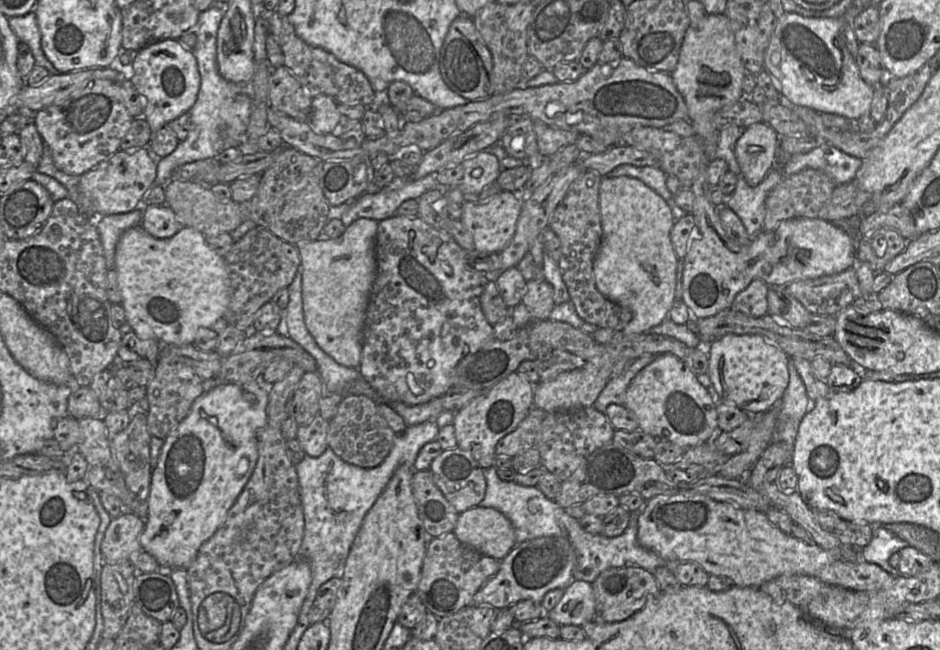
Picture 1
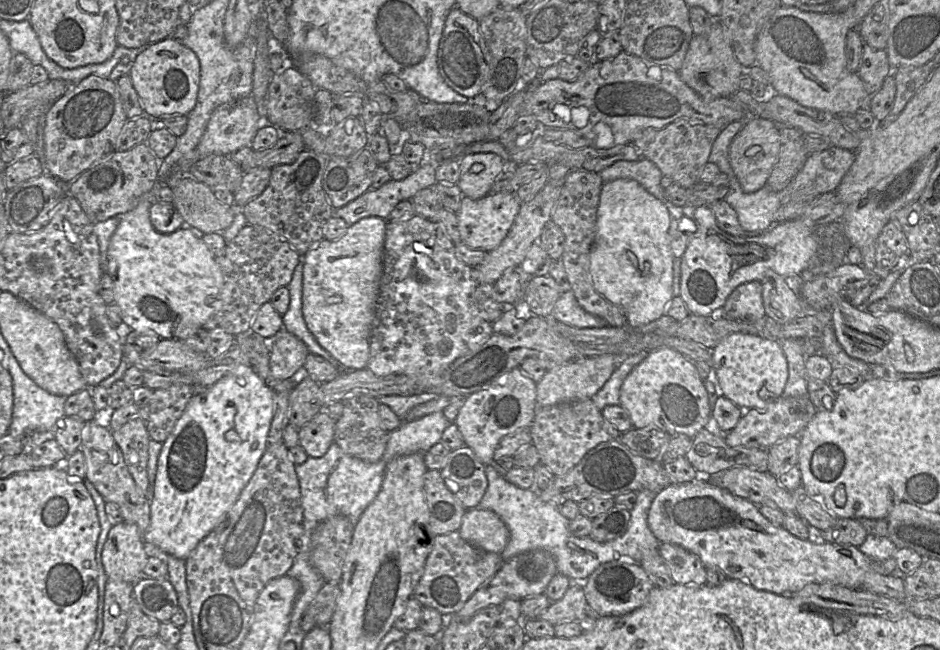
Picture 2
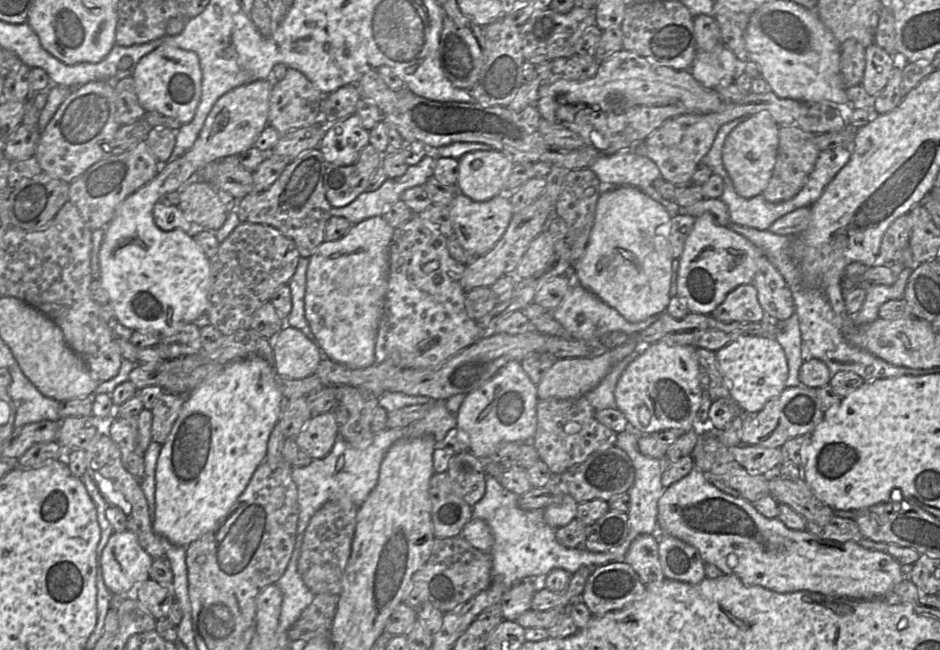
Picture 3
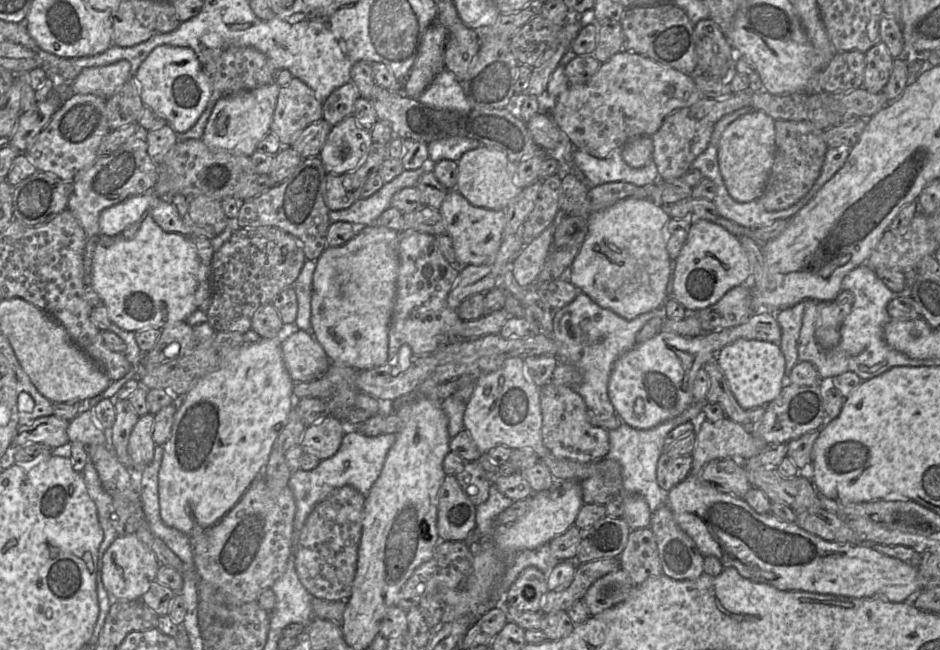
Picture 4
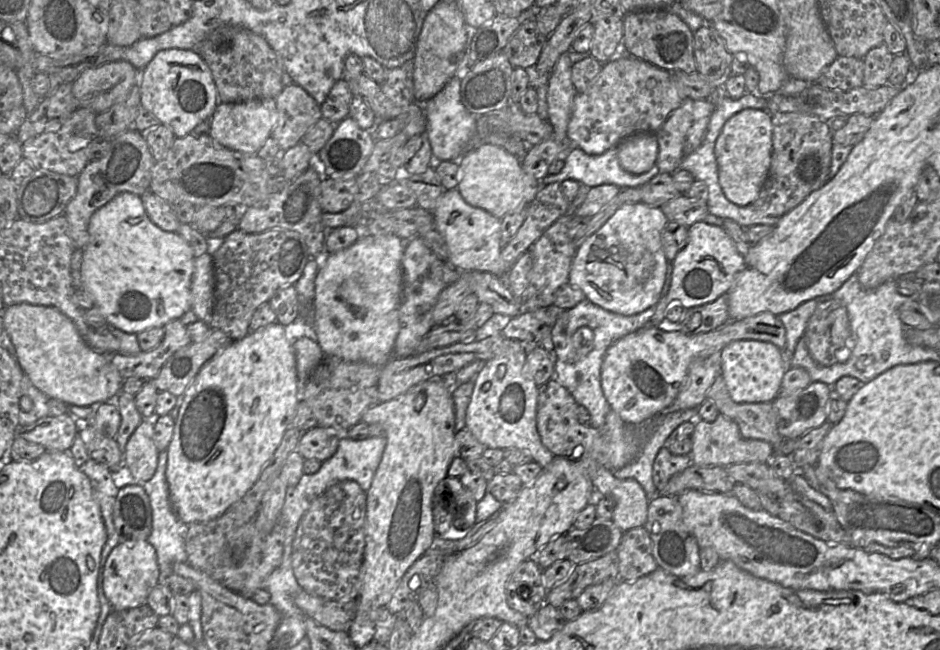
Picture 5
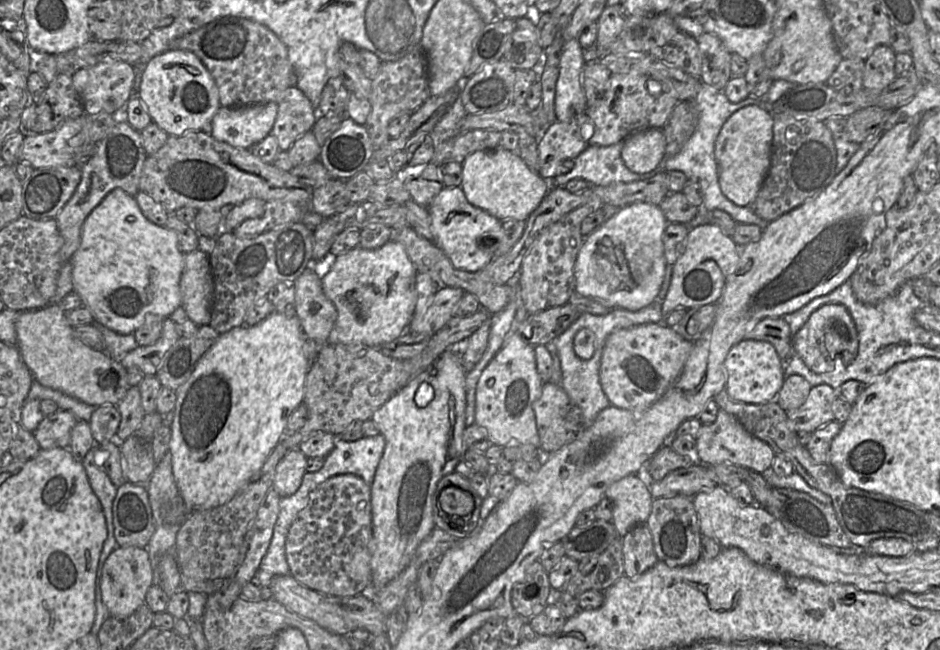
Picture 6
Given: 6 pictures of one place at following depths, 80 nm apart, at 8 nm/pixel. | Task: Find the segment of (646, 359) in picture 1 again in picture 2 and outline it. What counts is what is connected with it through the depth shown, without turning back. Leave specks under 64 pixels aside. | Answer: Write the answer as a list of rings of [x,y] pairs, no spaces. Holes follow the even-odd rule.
[[[642,351],[628,356],[615,369],[602,388],[591,398],[594,405],[601,411],[606,406],[619,405],[620,388],[627,375],[641,363],[650,351]]]

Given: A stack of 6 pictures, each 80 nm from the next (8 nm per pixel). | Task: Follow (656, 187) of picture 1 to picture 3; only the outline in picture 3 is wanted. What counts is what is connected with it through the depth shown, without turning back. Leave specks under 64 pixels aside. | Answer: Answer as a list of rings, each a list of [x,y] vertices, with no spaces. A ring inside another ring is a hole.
[[[633,150],[619,151],[613,155],[601,155],[590,167],[603,187],[630,185],[639,188],[655,201],[661,203],[671,217],[679,214],[680,206],[673,200],[663,198],[653,187],[653,182],[661,177],[660,170],[653,160],[645,155],[636,154]]]

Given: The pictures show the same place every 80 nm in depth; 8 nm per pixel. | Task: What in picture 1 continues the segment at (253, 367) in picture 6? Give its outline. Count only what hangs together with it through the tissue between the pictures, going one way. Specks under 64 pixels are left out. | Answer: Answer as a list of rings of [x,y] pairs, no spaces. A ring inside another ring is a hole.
[[[256,380],[246,383],[228,383],[220,385],[198,397],[188,415],[168,434],[161,450],[158,464],[152,471],[150,494],[148,498],[148,515],[145,520],[145,528],[140,536],[142,550],[153,556],[162,569],[180,568],[187,570],[194,562],[201,546],[207,542],[224,523],[228,511],[236,502],[255,469],[258,460],[259,435],[268,425],[267,405],[268,391],[261,388]]]

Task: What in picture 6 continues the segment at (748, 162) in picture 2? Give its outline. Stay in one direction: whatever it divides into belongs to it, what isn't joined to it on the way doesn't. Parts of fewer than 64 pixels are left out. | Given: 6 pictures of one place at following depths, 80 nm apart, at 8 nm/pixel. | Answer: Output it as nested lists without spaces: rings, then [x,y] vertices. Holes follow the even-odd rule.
[[[751,105],[733,113],[724,123],[715,143],[719,185],[723,194],[739,206],[750,206],[769,172],[773,140],[773,114]]]

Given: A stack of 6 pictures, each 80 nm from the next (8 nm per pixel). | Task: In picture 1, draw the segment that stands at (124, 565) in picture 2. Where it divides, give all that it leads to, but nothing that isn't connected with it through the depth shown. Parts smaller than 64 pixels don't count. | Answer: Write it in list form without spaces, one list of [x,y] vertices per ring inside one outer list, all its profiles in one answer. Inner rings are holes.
[[[123,514],[112,519],[101,545],[105,564],[129,562],[133,553],[142,550],[140,536],[145,521],[134,514]]]

